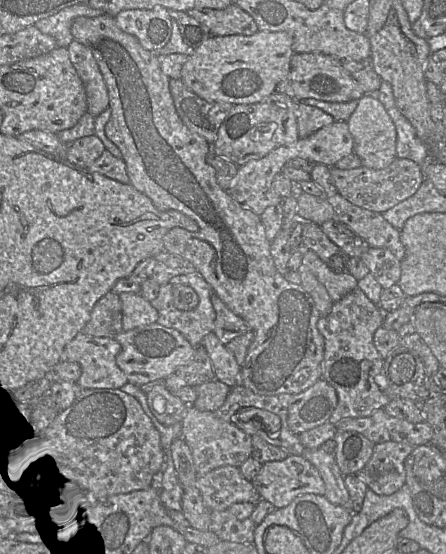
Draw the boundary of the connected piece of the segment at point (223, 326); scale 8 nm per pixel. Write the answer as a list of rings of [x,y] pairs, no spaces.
[[[212,294],[211,302],[216,312],[214,333],[224,346],[250,330],[247,323],[232,312],[217,294]]]

